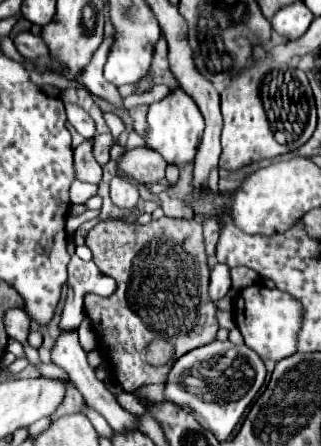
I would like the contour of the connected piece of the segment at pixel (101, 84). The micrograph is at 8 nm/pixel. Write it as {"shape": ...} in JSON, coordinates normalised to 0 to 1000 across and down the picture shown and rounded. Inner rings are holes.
{"shape":[[[352,81],[333,85],[333,90],[308,103],[308,112],[296,117],[283,143],[277,143],[277,148],[265,152],[265,161],[252,166],[246,184],[259,184],[296,215],[333,224],[333,229],[352,233],[358,242],[383,242],[383,224],[377,224],[364,197],[321,175],[321,143],[327,143],[327,135],[333,135],[333,117],[340,117],[346,99],[352,99]]]}

